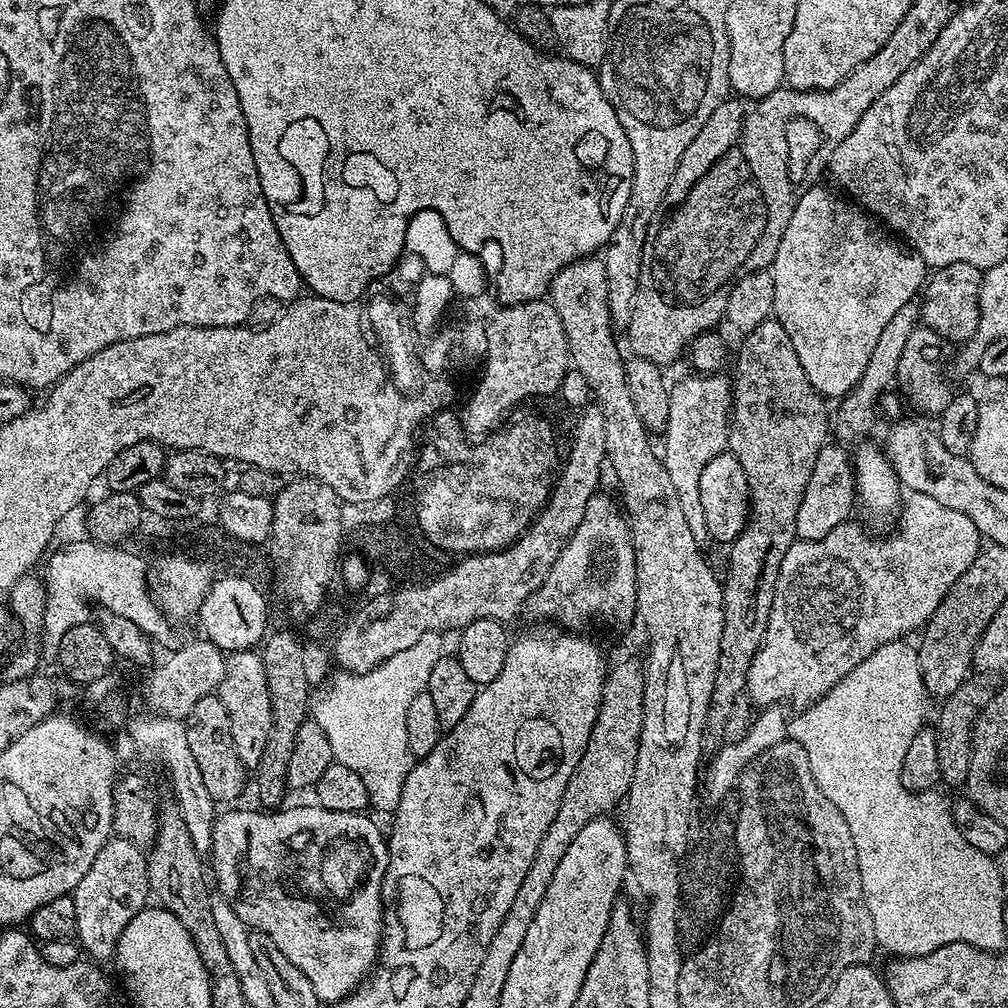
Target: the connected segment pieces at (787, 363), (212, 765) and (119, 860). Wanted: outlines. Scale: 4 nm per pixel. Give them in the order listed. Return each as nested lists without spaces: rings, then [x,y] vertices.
[[[775,318],[762,322],[762,326],[754,326],[754,330],[750,330],[743,337],[744,340],[740,344],[740,353],[736,356],[736,376],[734,375],[734,387],[732,390],[732,415],[728,426],[728,447],[727,451],[738,458],[738,462],[742,462],[742,470],[746,472],[746,480],[748,482],[748,494],[750,497],[750,515],[748,517],[748,525],[742,530],[742,534],[738,539],[733,540],[728,552],[728,573],[723,573],[722,583],[724,586],[724,621],[722,622],[722,642],[718,646],[718,670],[714,674],[714,690],[710,694],[710,707],[708,707],[708,717],[706,718],[706,726],[704,727],[705,737],[709,741],[719,741],[720,735],[724,732],[724,727],[728,724],[728,719],[732,716],[732,707],[736,704],[736,699],[741,695],[745,695],[748,687],[748,675],[750,674],[750,666],[754,654],[759,650],[762,638],[766,634],[766,626],[770,622],[770,610],[774,606],[774,592],[778,586],[778,574],[782,570],[782,560],[786,558],[786,550],[790,550],[790,546],[796,543],[798,537],[795,528],[795,519],[798,517],[798,508],[802,504],[803,494],[806,493],[806,484],[810,480],[810,474],[813,473],[814,462],[819,451],[829,443],[830,440],[830,410],[826,405],[825,397],[814,390],[814,386],[810,386],[810,382],[806,378],[806,370],[802,370],[802,362],[798,362],[798,354],[794,354],[794,342],[790,342],[790,334],[786,334],[786,330]]]
[[[219,695],[202,698],[202,702],[190,710],[184,729],[186,742],[190,742],[190,754],[194,754],[194,762],[198,762],[198,771],[202,773],[202,783],[210,798],[224,806],[236,802],[231,800],[238,799],[247,784],[249,787],[250,772],[242,758],[238,758],[238,750],[234,750],[234,738],[230,738],[230,714],[226,714],[226,706],[222,706]]]
[[[111,837],[72,893],[78,921],[76,938],[83,953],[96,962],[113,959],[122,930],[134,915],[147,907],[150,893],[145,851],[128,839]]]

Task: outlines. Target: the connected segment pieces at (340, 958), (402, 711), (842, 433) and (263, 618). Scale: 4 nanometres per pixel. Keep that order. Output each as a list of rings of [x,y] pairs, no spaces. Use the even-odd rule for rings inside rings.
[[[284,806],[273,812],[268,810],[247,812],[244,808],[236,807],[221,811],[216,817],[212,835],[210,872],[214,877],[215,887],[216,884],[220,887],[219,895],[231,903],[234,914],[238,914],[238,918],[242,918],[242,922],[246,922],[249,929],[270,934],[270,938],[276,943],[278,950],[282,950],[282,954],[286,954],[286,958],[290,958],[290,962],[294,962],[294,966],[298,966],[298,970],[302,970],[302,974],[306,974],[306,978],[310,978],[310,983],[314,985],[314,990],[318,993],[321,1002],[341,1000],[342,997],[350,995],[354,989],[359,988],[378,963],[380,937],[384,935],[382,882],[388,865],[388,842],[385,833],[383,831],[380,833],[379,826],[368,817],[368,814],[358,812],[342,814],[319,806],[311,806],[312,808],[288,807]]]
[[[428,632],[422,636],[410,650],[402,650],[388,660],[383,660],[377,668],[369,672],[350,673],[339,671],[332,682],[332,688],[315,697],[310,708],[311,719],[320,727],[320,732],[326,734],[326,742],[330,742],[332,759],[342,766],[350,766],[368,791],[368,803],[380,812],[395,813],[398,802],[402,798],[402,786],[406,786],[406,774],[410,774],[414,757],[410,750],[410,742],[406,742],[406,710],[420,692],[427,689],[430,682],[430,670],[434,670],[434,662],[445,655],[446,648],[441,633]]]
[[[916,300],[906,302],[906,306],[901,306],[895,313],[894,318],[890,318],[890,323],[882,329],[882,335],[878,337],[878,342],[874,346],[874,354],[870,354],[870,362],[866,362],[866,370],[862,370],[862,378],[852,387],[851,392],[847,392],[839,401],[838,412],[834,414],[834,434],[839,441],[849,444],[863,439],[872,428],[878,416],[880,408],[880,397],[885,395],[893,387],[896,371],[898,370],[898,358],[902,355],[902,349],[906,347],[906,341],[910,339],[910,334],[921,323],[920,304]]]
[[[224,574],[221,580],[220,577],[213,579],[198,613],[200,628],[204,631],[201,633],[225,654],[255,649],[269,631],[268,604],[264,601],[264,595],[258,586],[254,586],[254,582],[241,576]]]

